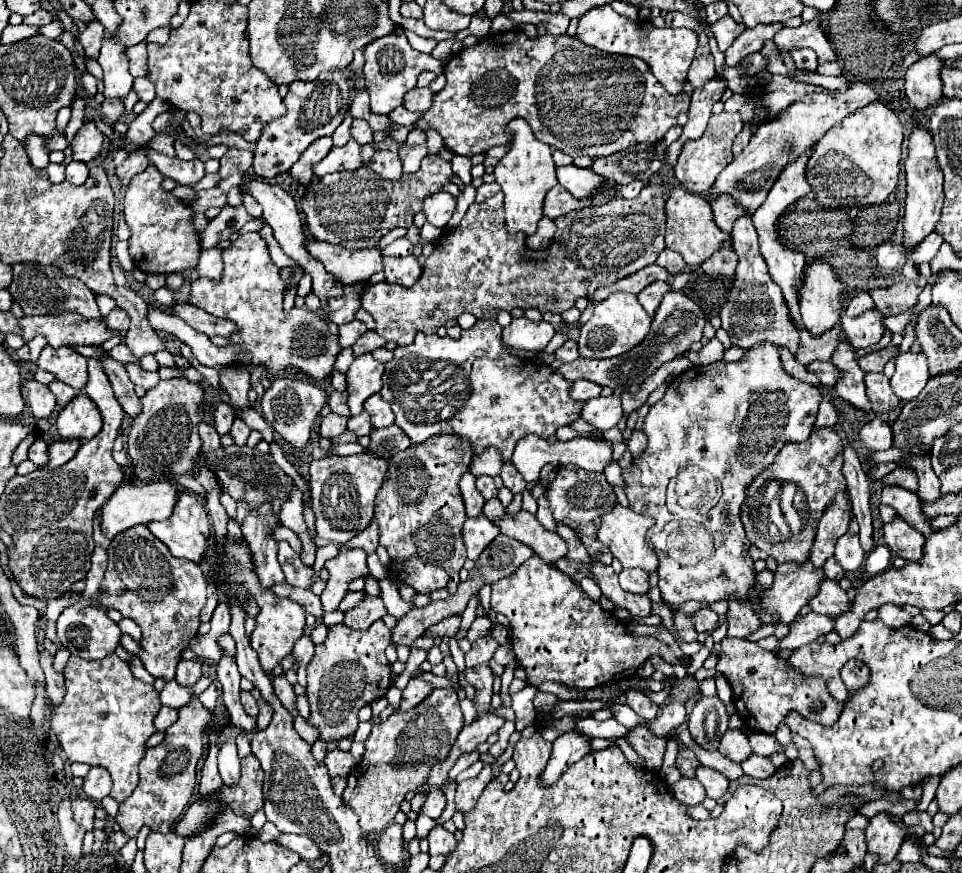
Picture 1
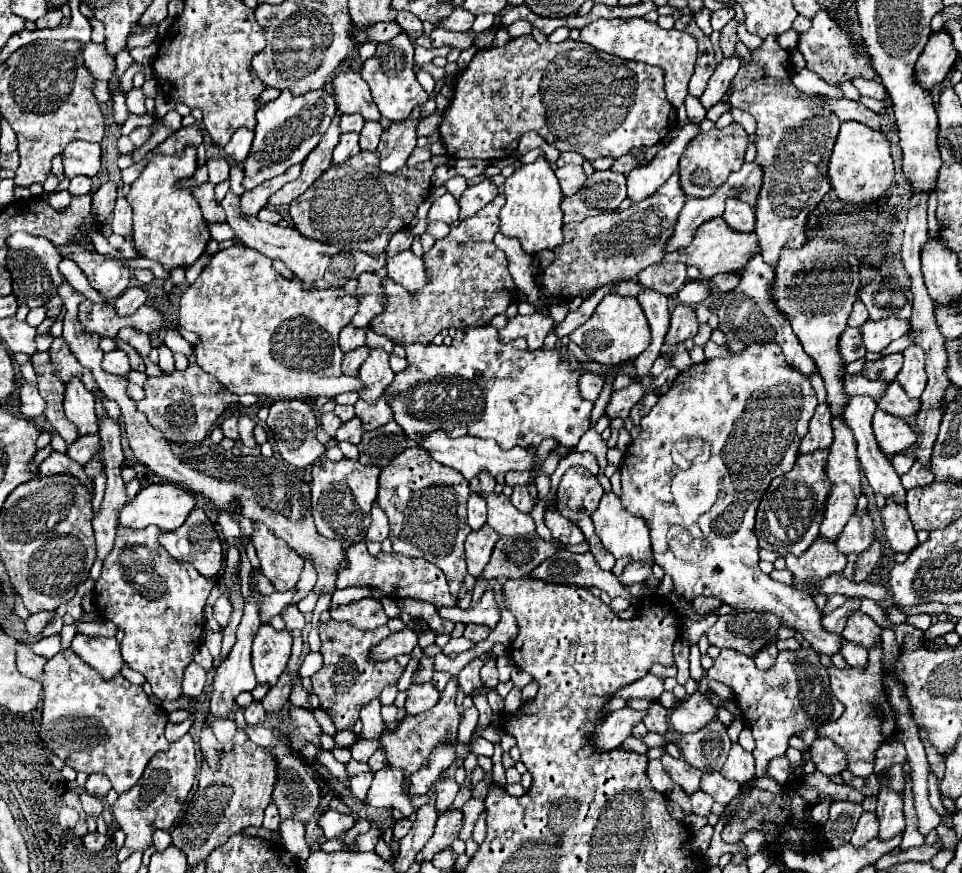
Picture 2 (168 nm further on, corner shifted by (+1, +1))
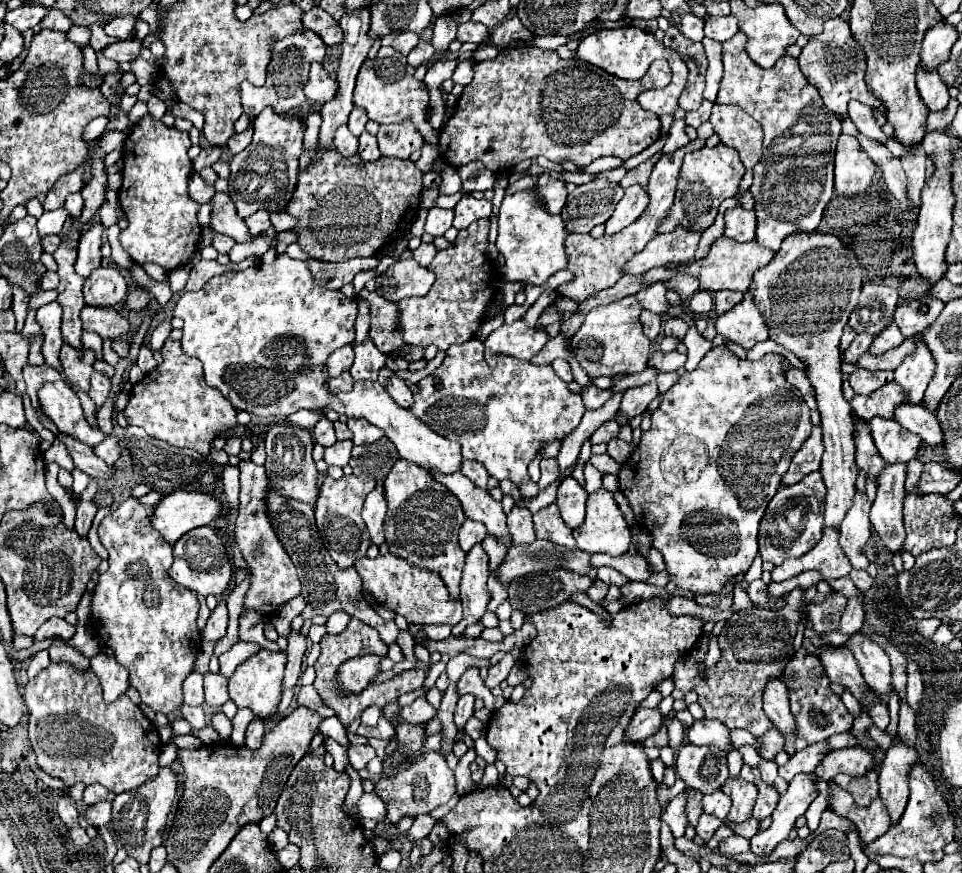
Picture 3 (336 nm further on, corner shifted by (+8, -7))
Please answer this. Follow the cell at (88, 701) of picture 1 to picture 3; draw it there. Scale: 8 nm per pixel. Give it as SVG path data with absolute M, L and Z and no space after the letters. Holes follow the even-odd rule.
M50 664L36 680L24 686L24 702L30 714L30 742L38 766L60 778L68 788L76 782L102 784L110 792L126 792L142 786L160 770L158 754L162 742L156 726L128 696L106 704L100 682L92 670L78 672L70 664ZM68 720L68 730L64 730Z

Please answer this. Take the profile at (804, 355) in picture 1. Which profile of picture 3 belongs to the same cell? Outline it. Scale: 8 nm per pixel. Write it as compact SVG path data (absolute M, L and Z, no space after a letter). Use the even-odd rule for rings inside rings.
M858 334L858 336L852 340L850 348L844 352L844 360L850 362L850 364L854 364L864 352L868 352L872 340L874 340L872 334Z

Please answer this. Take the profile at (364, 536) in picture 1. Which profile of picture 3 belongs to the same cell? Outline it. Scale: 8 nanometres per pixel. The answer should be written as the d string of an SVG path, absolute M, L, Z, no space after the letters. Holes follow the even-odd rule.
M382 480L368 494L364 508L362 508L362 518L366 522L372 542L380 546L384 542L384 518L386 518L386 498L384 498L384 482Z

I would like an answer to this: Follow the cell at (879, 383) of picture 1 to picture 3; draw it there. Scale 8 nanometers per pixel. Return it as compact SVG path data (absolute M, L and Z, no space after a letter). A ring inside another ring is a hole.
M912 404L898 406L894 420L900 422L912 434L920 434L920 438L930 446L940 446L944 442L938 418L932 412L924 410L922 406L912 406Z

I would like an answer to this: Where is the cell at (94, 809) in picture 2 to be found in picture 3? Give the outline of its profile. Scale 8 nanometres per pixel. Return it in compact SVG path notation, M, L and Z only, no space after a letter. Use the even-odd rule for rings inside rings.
M104 800L104 802L98 802L94 806L88 806L84 816L86 816L90 826L96 826L96 828L106 826L112 820L112 802Z

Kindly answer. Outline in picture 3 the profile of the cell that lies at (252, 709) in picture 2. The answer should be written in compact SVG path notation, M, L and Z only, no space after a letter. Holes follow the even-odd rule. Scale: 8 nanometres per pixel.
M260 720L250 722L246 730L246 746L250 750L258 750L262 746L262 738L264 738L264 724Z

